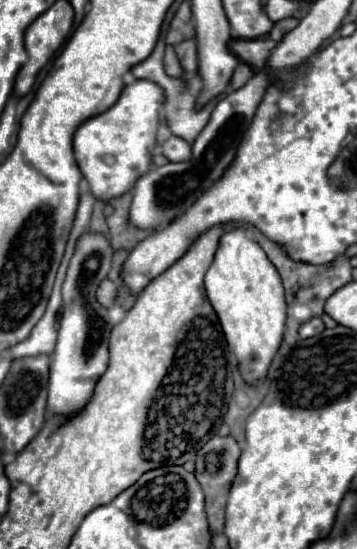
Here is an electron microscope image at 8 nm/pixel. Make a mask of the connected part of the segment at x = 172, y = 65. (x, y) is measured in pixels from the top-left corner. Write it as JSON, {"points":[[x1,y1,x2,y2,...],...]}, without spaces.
{"points":[[166,46,166,56,164,56,164,68,166,68,166,74,172,76,172,78,182,78,182,66,176,58,176,52,172,46]]}

